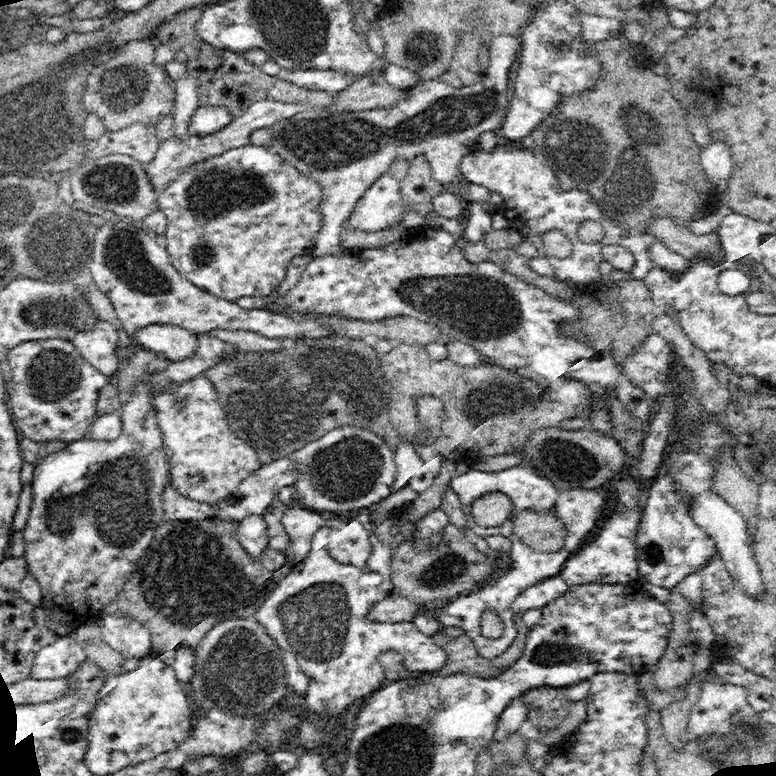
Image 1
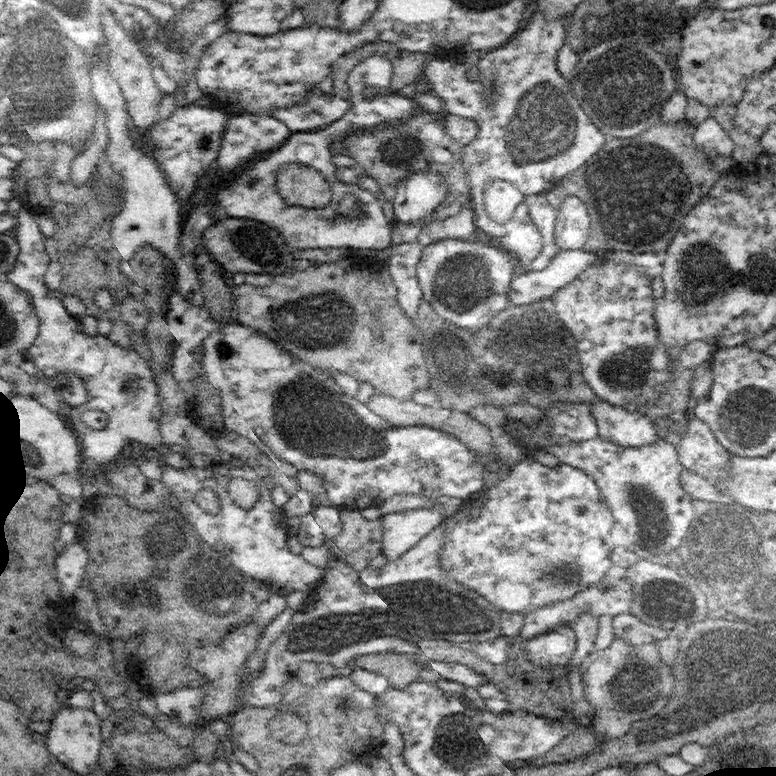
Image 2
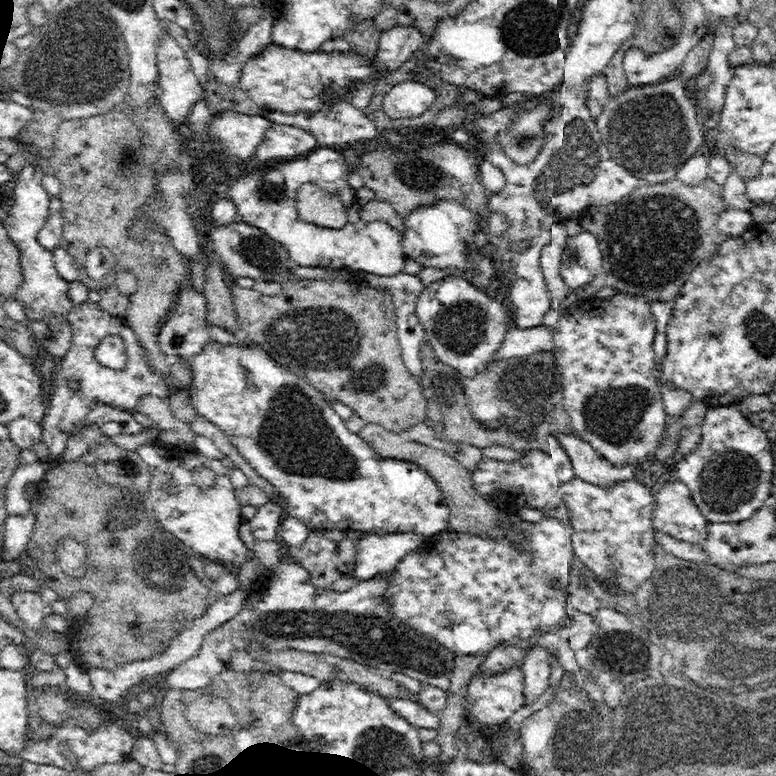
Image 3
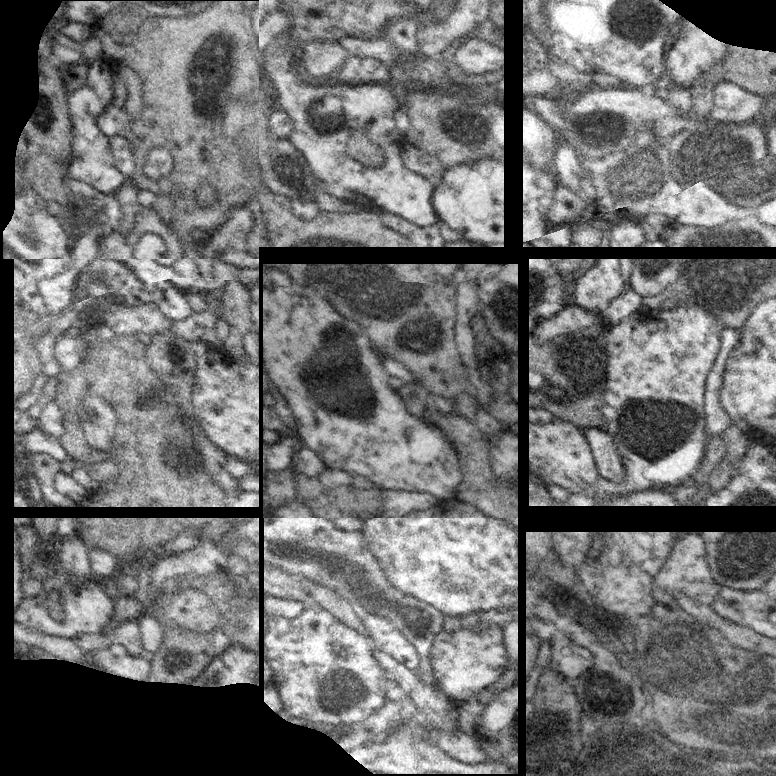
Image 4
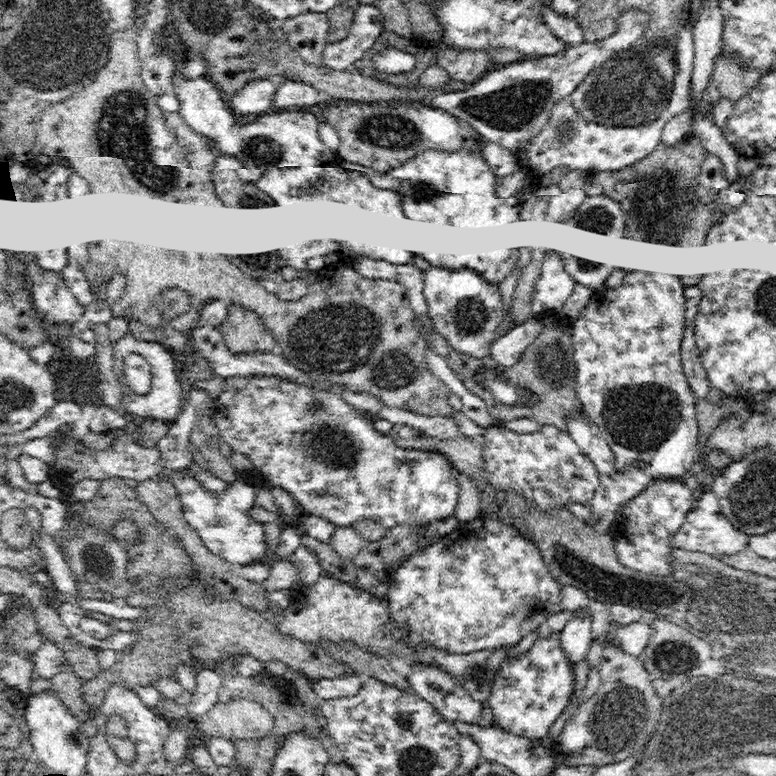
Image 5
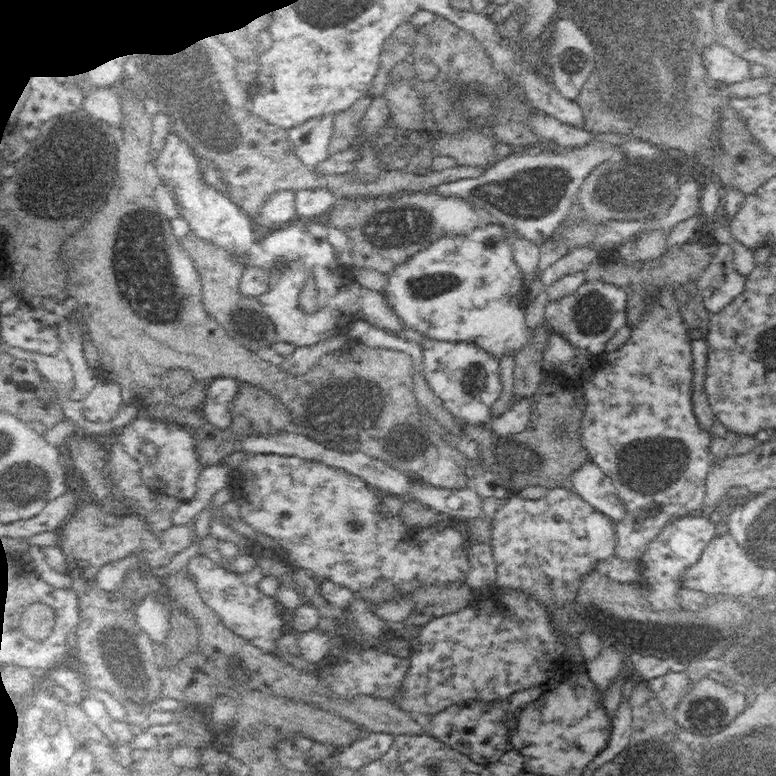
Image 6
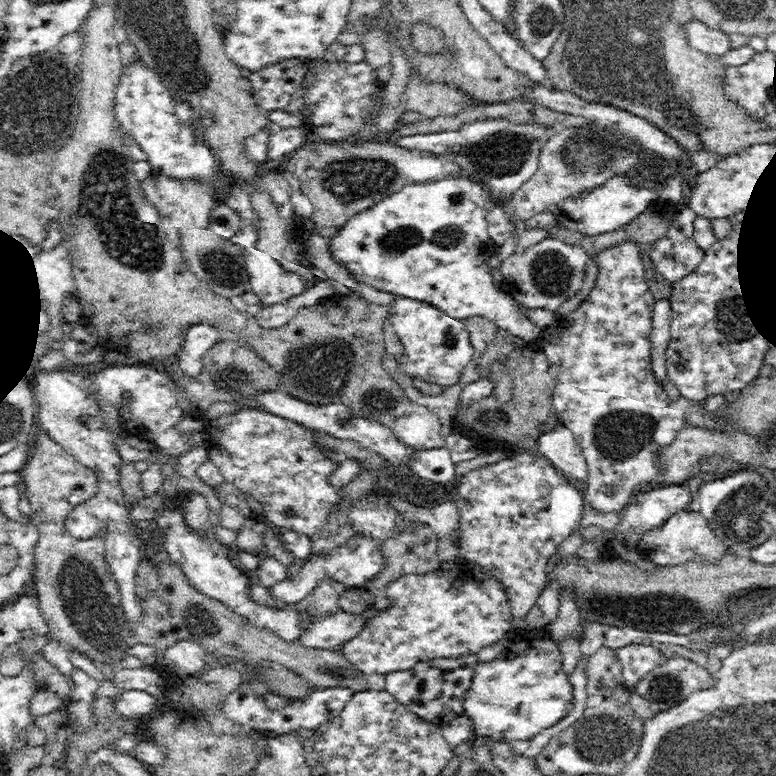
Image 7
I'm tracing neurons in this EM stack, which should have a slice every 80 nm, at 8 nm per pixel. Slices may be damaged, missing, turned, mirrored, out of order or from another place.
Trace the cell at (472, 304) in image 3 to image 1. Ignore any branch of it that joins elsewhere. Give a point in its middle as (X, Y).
(348, 468)

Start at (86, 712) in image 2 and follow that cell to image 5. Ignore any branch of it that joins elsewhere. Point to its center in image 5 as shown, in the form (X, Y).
(56, 738)

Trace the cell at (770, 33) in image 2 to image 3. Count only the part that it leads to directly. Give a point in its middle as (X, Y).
(765, 104)

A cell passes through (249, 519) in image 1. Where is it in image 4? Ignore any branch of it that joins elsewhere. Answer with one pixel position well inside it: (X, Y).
(657, 266)

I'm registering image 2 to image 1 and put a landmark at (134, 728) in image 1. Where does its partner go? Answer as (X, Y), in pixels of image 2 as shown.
(739, 48)

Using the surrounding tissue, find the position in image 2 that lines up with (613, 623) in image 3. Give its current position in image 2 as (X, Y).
(657, 575)

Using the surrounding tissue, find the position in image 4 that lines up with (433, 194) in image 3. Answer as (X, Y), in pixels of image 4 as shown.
(483, 159)

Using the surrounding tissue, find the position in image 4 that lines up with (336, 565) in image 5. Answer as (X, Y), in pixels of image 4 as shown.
(311, 497)

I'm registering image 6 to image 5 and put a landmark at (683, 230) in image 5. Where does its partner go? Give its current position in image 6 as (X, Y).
(684, 314)

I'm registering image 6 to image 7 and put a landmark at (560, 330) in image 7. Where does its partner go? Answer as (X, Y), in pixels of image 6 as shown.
(601, 368)

